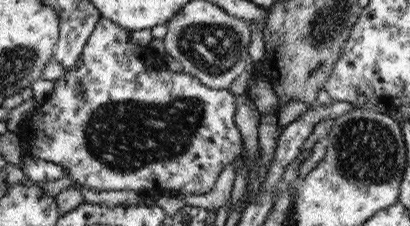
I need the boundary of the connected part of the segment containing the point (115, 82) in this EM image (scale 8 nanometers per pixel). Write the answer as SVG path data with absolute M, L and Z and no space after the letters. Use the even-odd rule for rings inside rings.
M101 16L95 24L92 34L88 37L76 64L71 66L59 81L55 81L55 89L51 96L47 100L43 100L32 116L24 120L23 124L19 126L17 134L23 149L28 152L28 156L36 161L46 160L46 162L54 162L54 164L62 166L67 172L68 178L72 178L83 188L94 190L94 192L139 189L151 192L159 188L166 188L171 191L179 190L183 194L210 192L214 188L220 172L244 150L242 134L233 121L236 111L235 94L231 93L229 89L210 88L204 82L200 82L198 78L192 77L189 72L170 71L167 57L160 54L159 51L150 52L150 49L152 49L150 46L143 46L138 44L138 40L134 40L134 31L122 28L121 25Z

